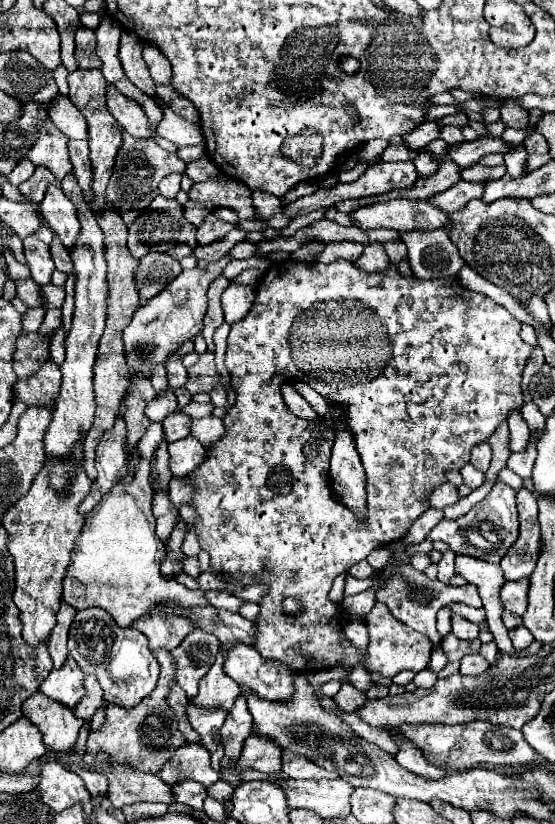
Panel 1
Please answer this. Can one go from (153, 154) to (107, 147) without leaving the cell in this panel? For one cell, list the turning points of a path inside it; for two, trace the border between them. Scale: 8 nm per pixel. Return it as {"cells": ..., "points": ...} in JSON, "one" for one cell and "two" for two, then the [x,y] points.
{"cells":"two","points":[[106,190],[114,169],[116,156],[118,155],[120,148],[122,147],[123,131]]}

